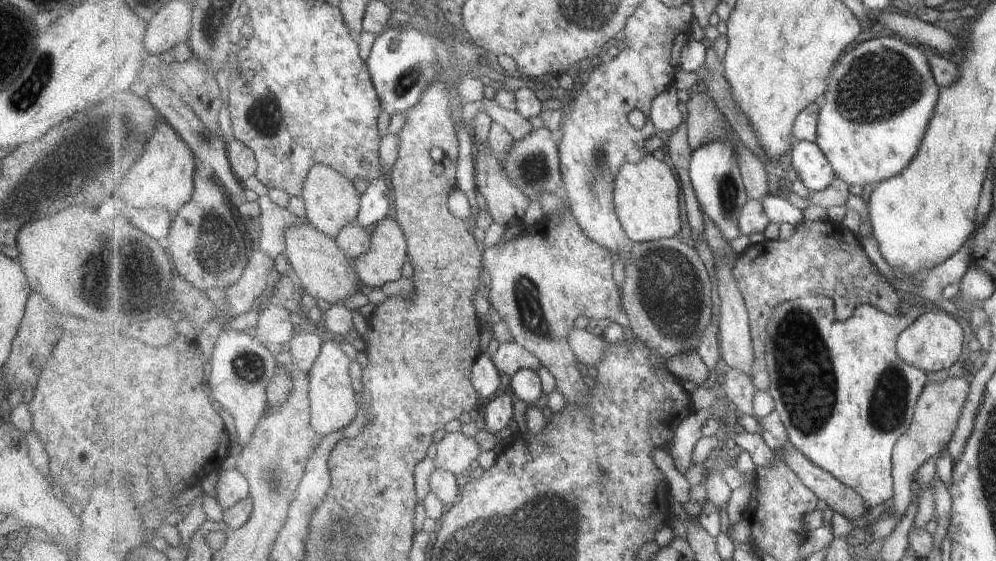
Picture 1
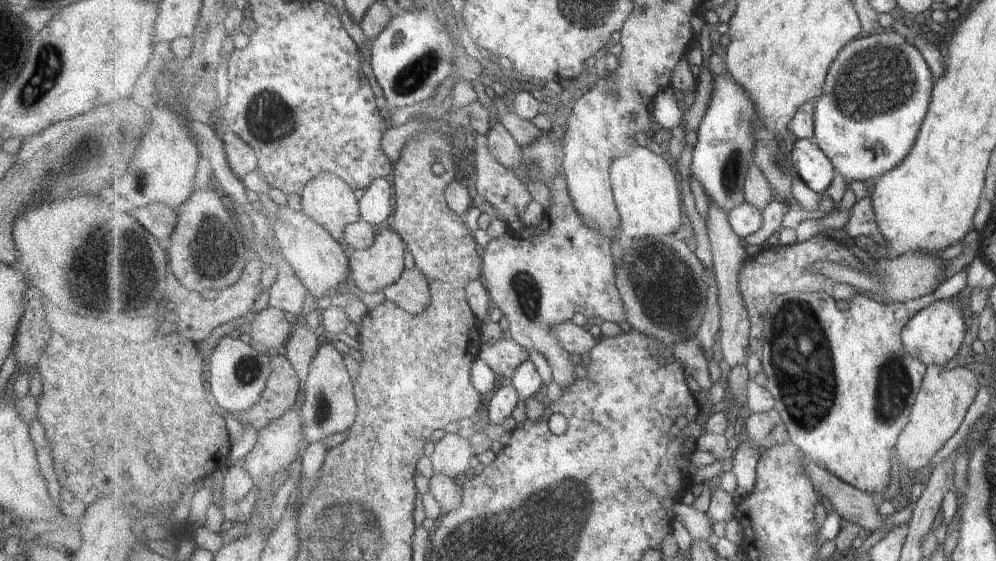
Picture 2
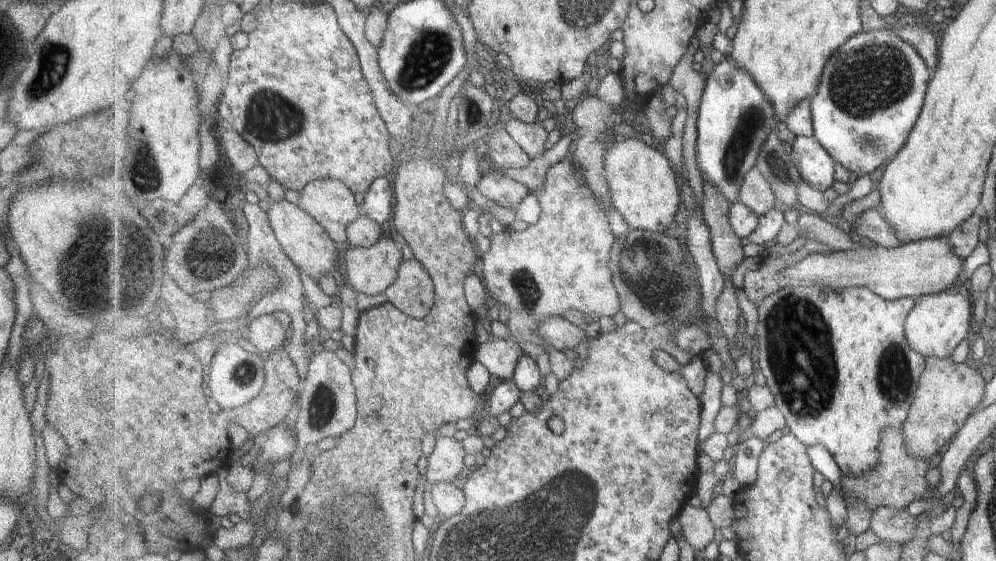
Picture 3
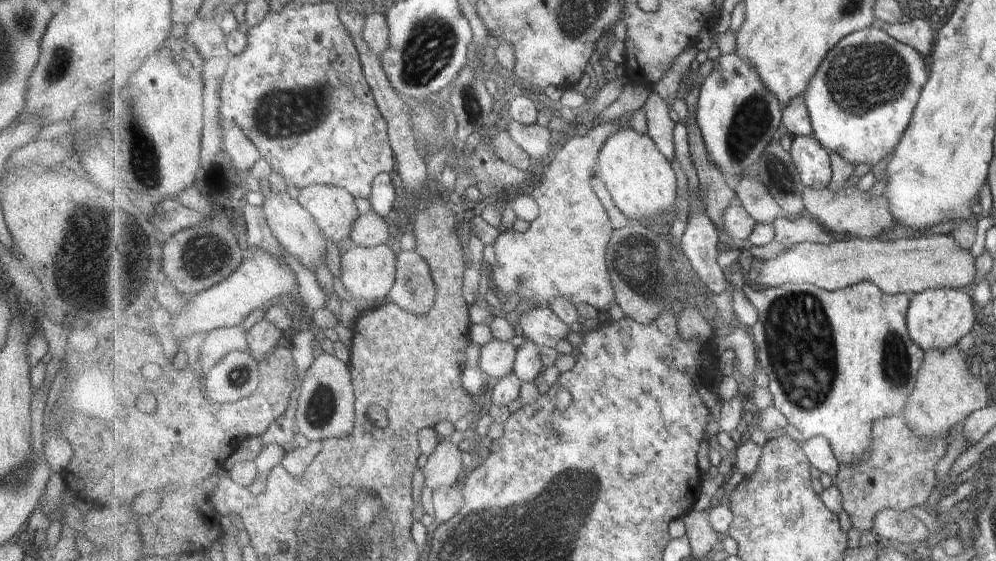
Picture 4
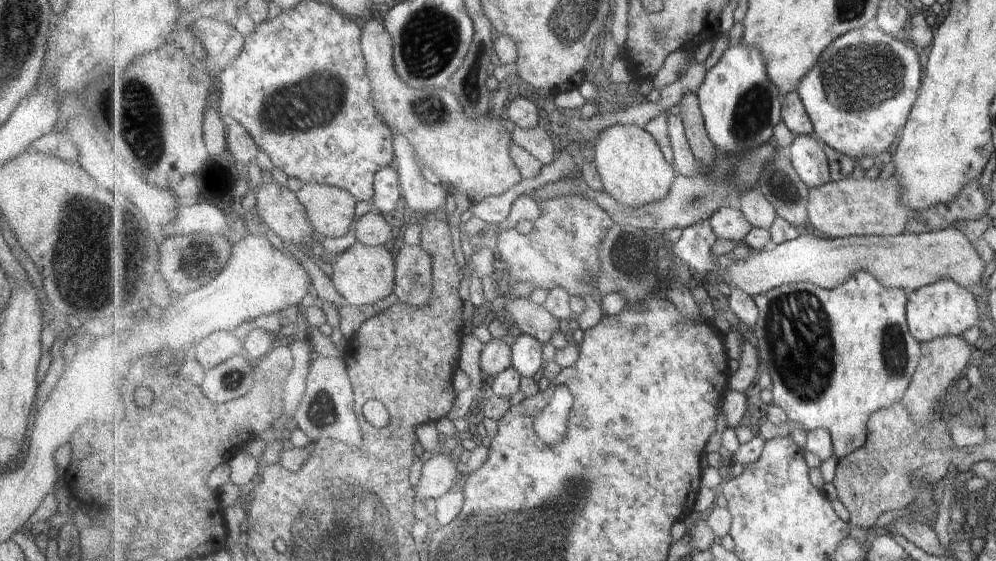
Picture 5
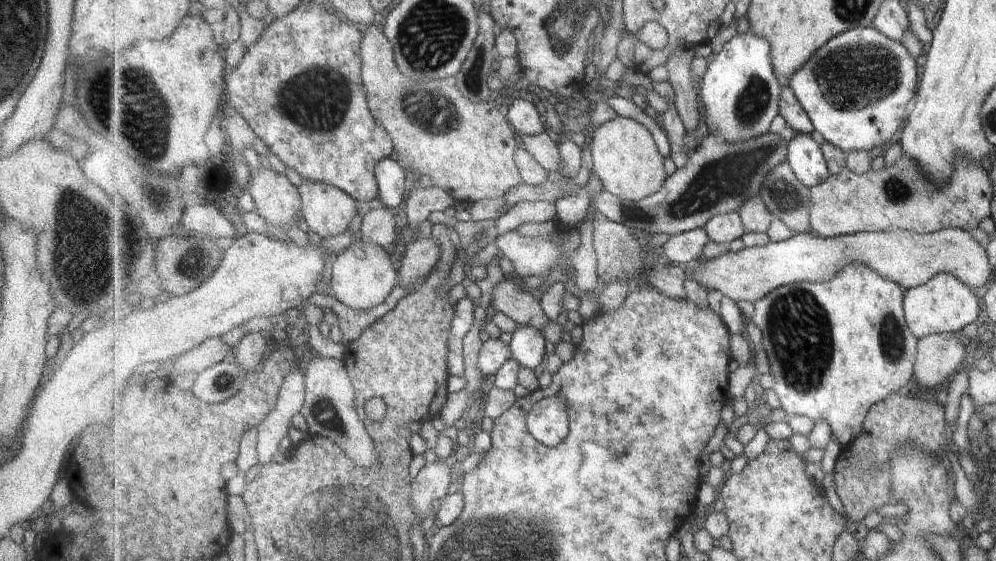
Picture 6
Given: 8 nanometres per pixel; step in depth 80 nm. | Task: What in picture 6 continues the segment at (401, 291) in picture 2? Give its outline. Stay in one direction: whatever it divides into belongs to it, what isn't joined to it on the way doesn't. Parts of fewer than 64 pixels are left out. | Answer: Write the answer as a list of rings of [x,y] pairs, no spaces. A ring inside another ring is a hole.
[[[429,236],[428,239],[411,240],[402,255],[398,268],[399,284],[407,295],[420,290],[439,262],[440,248]]]

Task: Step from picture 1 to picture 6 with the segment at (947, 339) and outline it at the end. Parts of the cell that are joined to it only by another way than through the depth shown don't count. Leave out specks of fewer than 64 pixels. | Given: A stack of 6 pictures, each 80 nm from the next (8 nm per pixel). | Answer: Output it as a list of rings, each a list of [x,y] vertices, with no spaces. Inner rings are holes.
[[[947,273],[936,274],[924,285],[907,289],[904,294],[904,311],[908,329],[918,339],[935,333],[956,334],[971,322],[980,323],[975,296],[964,283]]]

